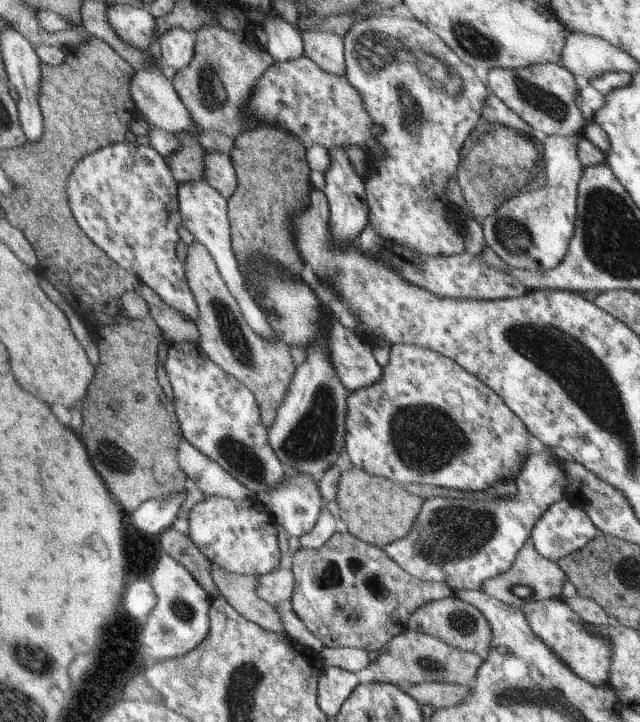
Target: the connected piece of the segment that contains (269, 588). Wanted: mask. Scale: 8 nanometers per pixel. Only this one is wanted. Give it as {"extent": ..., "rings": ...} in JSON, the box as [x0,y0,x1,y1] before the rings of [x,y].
{"extent":[259,569,295,607],"rings":[[[278,569],[265,574],[259,584],[259,593],[275,607],[284,605],[292,600],[295,578],[292,569]]]}

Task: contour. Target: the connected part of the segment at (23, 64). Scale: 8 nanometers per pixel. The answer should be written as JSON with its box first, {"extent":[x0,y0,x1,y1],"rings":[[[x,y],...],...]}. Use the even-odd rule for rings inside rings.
{"extent":[1,26,45,142],"rings":[[[14,26],[5,29],[1,38],[4,56],[7,61],[12,86],[19,94],[19,117],[29,140],[38,142],[45,135],[45,114],[41,106],[41,94],[44,82],[43,60],[37,48]]]}

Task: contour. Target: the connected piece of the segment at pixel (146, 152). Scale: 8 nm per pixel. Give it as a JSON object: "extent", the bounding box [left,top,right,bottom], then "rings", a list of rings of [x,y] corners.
{"extent":[69,140,202,322],"rings":[[[126,140],[104,147],[96,154],[89,154],[80,162],[69,178],[69,201],[79,225],[98,246],[124,268],[135,272],[170,306],[185,312],[197,322],[202,317],[202,307],[192,290],[187,265],[178,256],[178,244],[182,242],[180,226],[185,224],[180,216],[178,181],[168,159],[156,147]]]}

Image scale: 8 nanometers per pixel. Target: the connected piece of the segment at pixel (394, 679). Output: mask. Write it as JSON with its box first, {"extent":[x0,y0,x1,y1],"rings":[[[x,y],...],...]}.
{"extent":[368,629,484,687],"rings":[[[408,629],[400,634],[399,639],[393,639],[393,646],[382,652],[381,657],[368,668],[374,674],[374,681],[379,683],[392,683],[398,686],[400,680],[407,680],[413,685],[439,682],[473,687],[483,662],[484,658],[479,654],[460,650],[422,631]]]}

